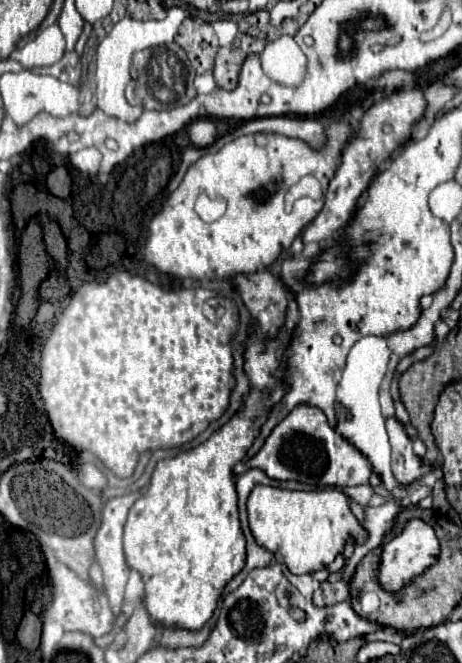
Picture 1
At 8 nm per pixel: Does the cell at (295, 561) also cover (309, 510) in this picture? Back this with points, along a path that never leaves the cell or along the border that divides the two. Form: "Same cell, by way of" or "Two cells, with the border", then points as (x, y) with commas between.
Same cell, by way of (297, 536)

